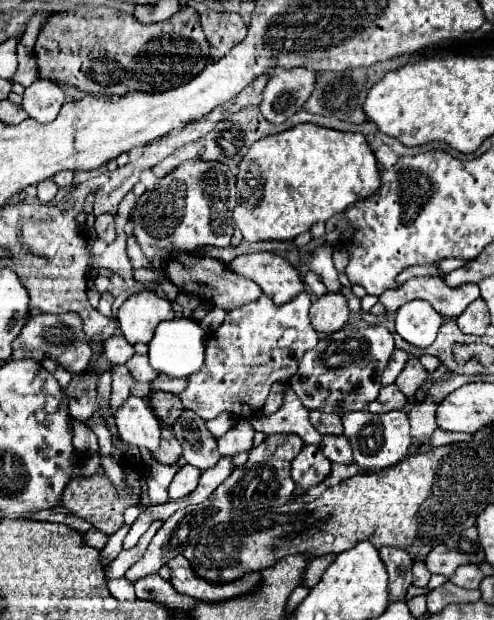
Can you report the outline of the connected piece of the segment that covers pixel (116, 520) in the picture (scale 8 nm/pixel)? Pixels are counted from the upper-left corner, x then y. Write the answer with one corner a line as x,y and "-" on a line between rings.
122,460
122,468
124,468
124,482
130,488
130,492
126,496
120,496
118,490
114,488
114,484
110,482
110,478
106,474
94,474
90,478
78,478
72,480
62,496
62,504
66,508
70,508
70,512
74,516
84,518
86,522
90,522
94,528
106,532
106,534
114,534
122,528
122,514
128,506
134,506
140,500
140,484
138,484
138,472
142,472
142,464
134,464
128,460

